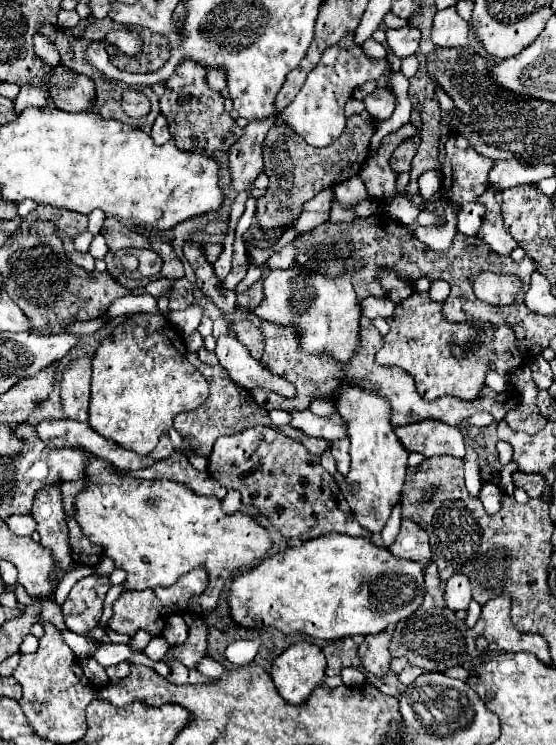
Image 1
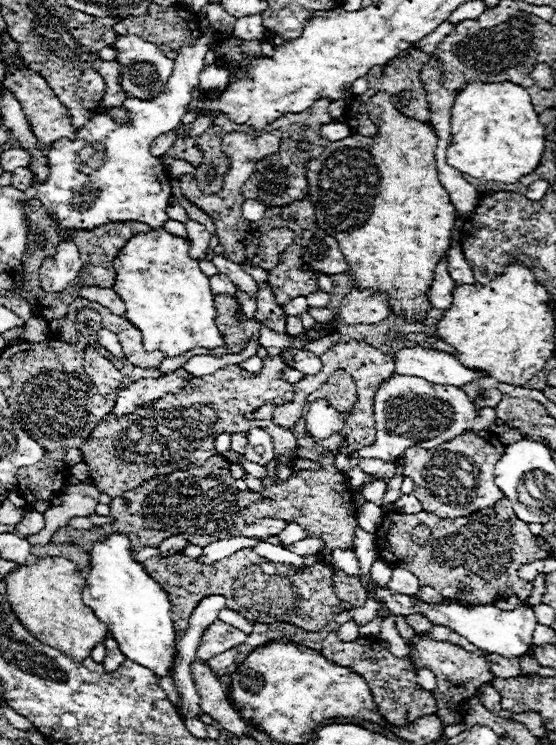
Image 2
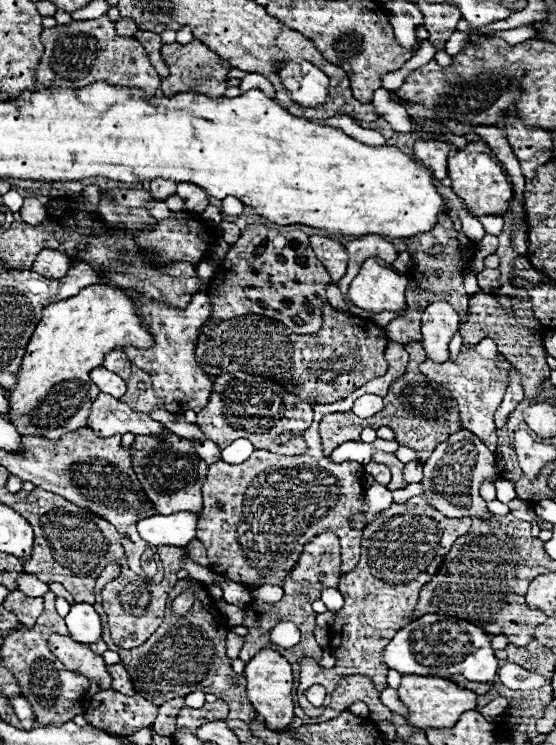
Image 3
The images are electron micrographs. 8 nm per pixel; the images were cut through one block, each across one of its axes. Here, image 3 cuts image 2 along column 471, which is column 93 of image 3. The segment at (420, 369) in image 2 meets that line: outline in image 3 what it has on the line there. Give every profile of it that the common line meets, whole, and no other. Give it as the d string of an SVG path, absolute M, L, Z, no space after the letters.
M104 366L94 368L94 370L90 372L90 378L92 378L92 382L100 388L100 392L106 392L106 394L110 394L110 396L114 396L114 398L120 398L120 396L126 392L126 382L124 382L118 374L106 370Z

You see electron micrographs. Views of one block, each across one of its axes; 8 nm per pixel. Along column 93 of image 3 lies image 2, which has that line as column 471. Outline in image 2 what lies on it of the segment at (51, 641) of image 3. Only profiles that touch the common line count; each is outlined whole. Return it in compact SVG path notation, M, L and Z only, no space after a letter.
M414 638L414 648L412 648L412 662L414 666L426 666L434 672L434 676L438 678L438 690L434 690L434 696L438 698L438 716L442 718L444 726L460 720L460 714L458 712L450 712L446 710L446 704L448 702L454 702L458 704L462 698L468 698L472 694L476 694L478 686L480 684L486 684L494 678L494 674L490 672L490 658L486 656L478 656L474 652L468 652L456 644L450 644L450 642L434 642L430 638Z

